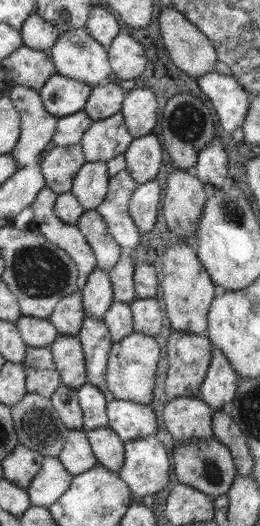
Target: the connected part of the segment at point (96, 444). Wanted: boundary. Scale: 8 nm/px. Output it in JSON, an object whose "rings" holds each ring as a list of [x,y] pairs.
{"rings":[[[108,427],[89,430],[86,437],[97,464],[117,473],[124,461],[123,443],[119,437]]]}

